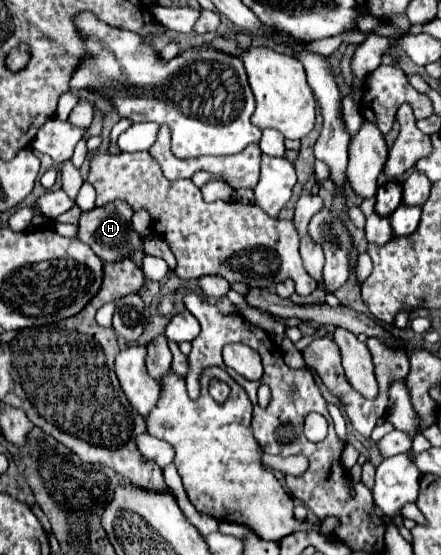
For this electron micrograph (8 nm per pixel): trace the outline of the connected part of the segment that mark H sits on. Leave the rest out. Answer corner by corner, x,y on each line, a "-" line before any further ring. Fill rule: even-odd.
111,201
103,207
95,207
87,213
81,213
79,219
79,239
91,245
91,249
103,259
103,261
119,261
129,255
133,247
141,247
141,237
131,227
131,215
133,209
125,201

